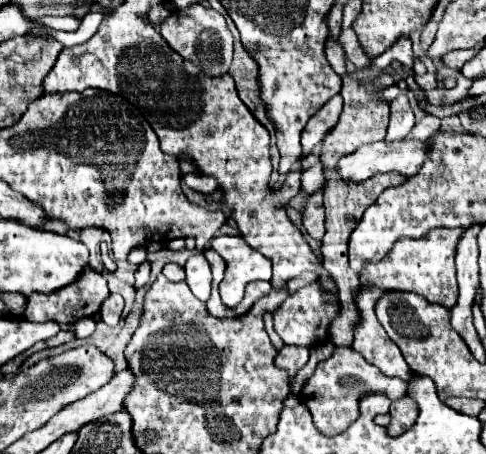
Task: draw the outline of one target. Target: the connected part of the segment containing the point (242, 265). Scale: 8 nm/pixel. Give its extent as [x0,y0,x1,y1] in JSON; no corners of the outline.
[210,235,270,305]

